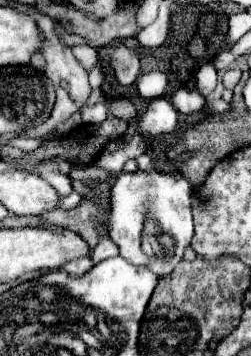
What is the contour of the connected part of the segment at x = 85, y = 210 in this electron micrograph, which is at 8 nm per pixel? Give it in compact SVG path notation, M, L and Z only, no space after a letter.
M114 177L108 179L108 181L98 181L98 183L96 183L98 201L92 201L92 199L88 199L88 197L82 197L82 201L80 201L78 207L68 209L68 211L66 211L66 209L52 209L52 211L44 213L46 219L42 219L42 221L46 221L48 225L68 227L68 229L80 233L80 235L88 241L90 247L96 247L98 241L100 241L100 229L102 229L102 231L108 231L108 205L110 205L110 195L108 195L108 193L110 193L112 183L114 183Z

